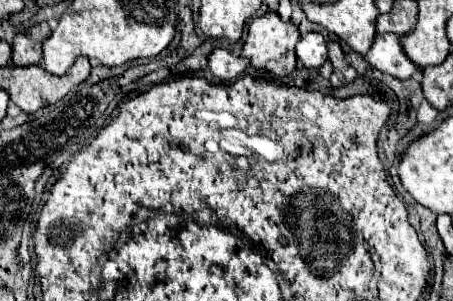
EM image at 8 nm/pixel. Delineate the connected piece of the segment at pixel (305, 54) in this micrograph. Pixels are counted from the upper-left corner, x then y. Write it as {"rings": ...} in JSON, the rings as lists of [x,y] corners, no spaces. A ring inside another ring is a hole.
{"rings":[[[307,33],[299,39],[295,53],[303,67],[319,69],[327,61],[327,43],[321,33]]]}

